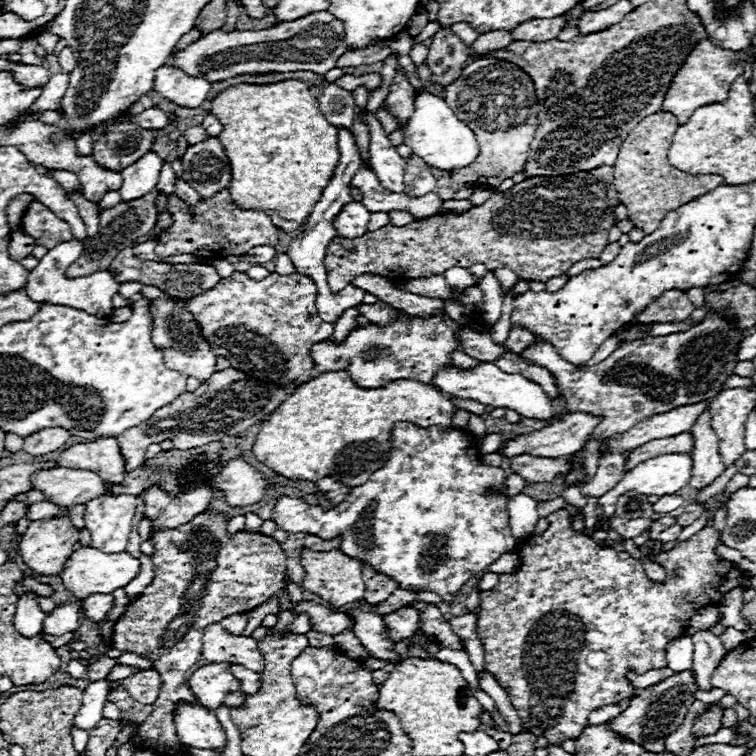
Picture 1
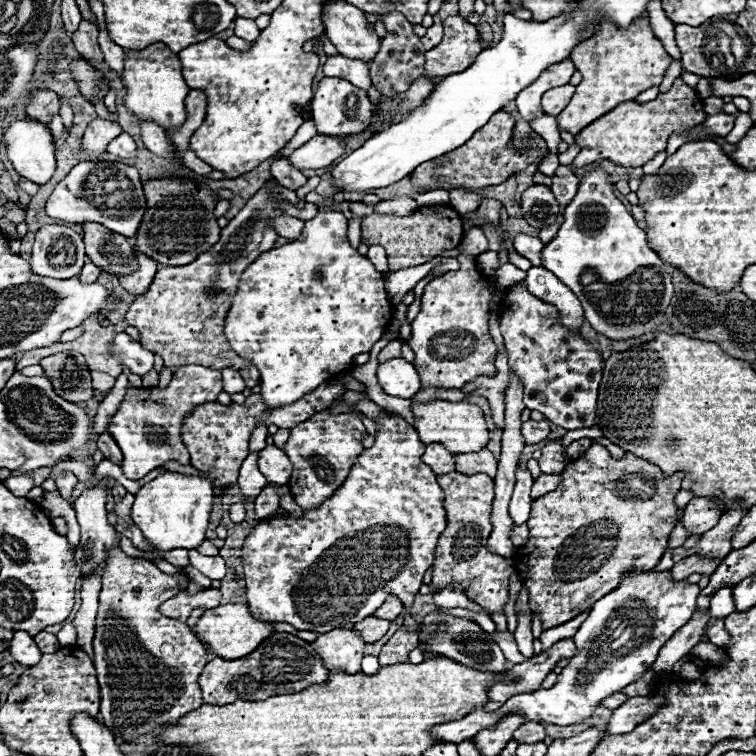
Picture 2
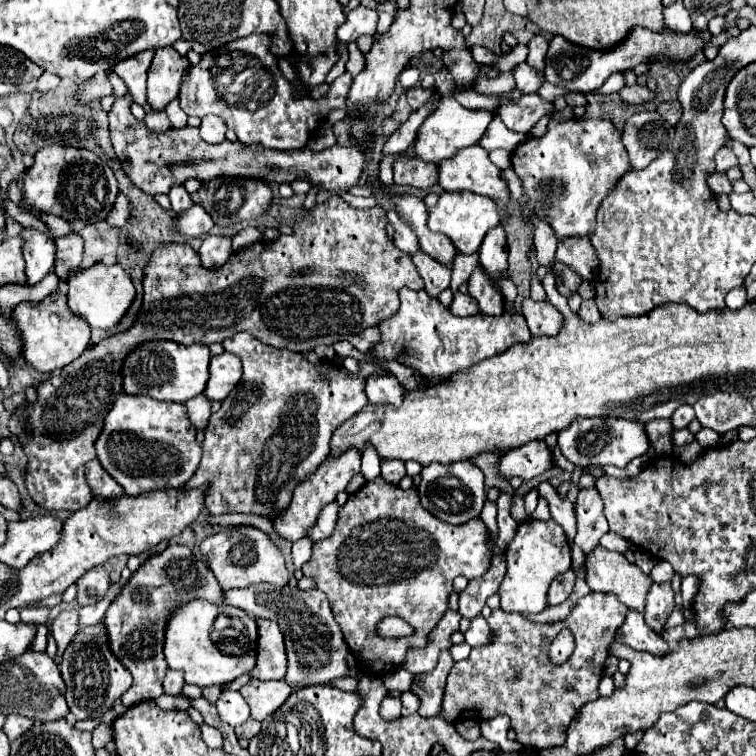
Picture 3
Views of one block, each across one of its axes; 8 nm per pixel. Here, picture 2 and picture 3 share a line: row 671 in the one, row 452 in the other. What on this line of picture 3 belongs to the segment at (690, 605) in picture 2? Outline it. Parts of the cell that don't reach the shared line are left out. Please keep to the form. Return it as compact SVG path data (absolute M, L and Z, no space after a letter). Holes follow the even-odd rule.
M600 416L600 418L576 418L568 428L560 430L558 434L558 446L562 454L582 466L618 466L624 468L628 466L634 458L640 458L648 452L650 440L646 434L644 424L638 420L624 420L624 418L610 418L610 416Z

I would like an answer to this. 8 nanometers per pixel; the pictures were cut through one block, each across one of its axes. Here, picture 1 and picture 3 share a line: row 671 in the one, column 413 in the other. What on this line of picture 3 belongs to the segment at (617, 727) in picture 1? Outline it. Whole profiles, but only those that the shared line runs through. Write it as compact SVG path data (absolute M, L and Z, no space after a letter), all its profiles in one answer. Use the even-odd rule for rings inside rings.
M442 652L438 666L432 672L420 674L416 684L412 686L412 692L420 698L420 710L418 714L422 718L434 718L440 714L442 710L442 700L444 700L444 686L446 686L446 678L450 674L454 666L454 660L450 656L450 652Z

